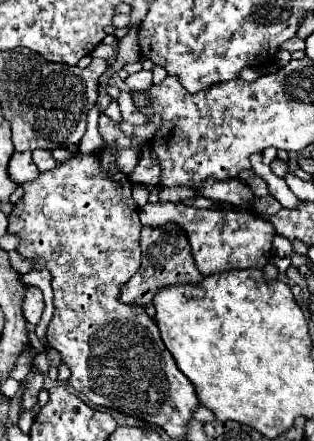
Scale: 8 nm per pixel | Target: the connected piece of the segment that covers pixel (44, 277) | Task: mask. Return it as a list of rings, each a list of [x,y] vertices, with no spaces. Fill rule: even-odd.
[[[33,270],[33,272],[27,272],[23,276],[25,280],[25,286],[31,288],[39,288],[43,292],[43,300],[45,300],[45,310],[43,310],[43,316],[39,320],[39,324],[35,326],[35,334],[39,338],[39,342],[43,344],[43,348],[49,348],[47,344],[47,338],[45,338],[45,330],[47,330],[47,324],[51,322],[51,316],[55,312],[55,306],[53,306],[53,288],[51,288],[51,274],[47,270]]]

